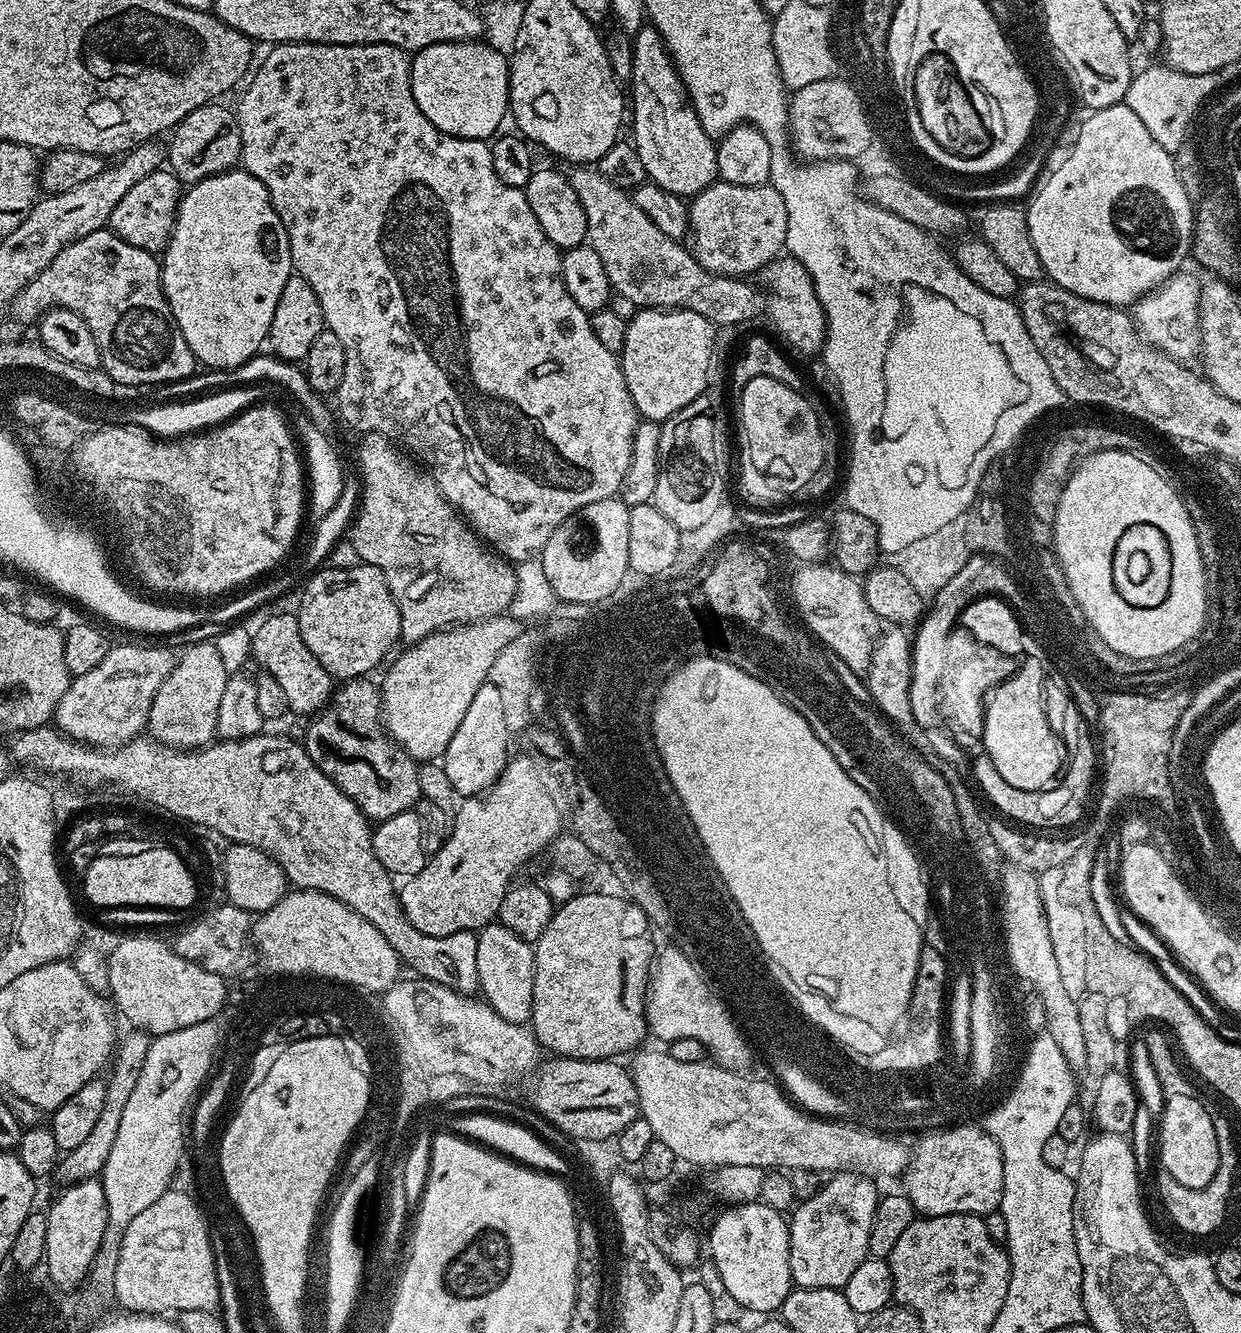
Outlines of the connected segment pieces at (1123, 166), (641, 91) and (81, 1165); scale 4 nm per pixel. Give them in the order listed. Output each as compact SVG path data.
M1121 102L1114 106L1106 106L1100 115L1093 111L1092 120L1088 121L1087 127L1084 128L1083 137L1077 144L1072 158L1052 177L1051 183L1048 183L1047 188L1037 197L1036 204L1026 208L1030 242L1034 242L1034 250L1038 250L1045 277L1060 288L1070 290L1087 300L1113 306L1132 306L1141 296L1147 296L1149 292L1166 283L1171 276L1177 275L1179 268L1176 267L1184 259L1187 261L1192 251L1194 200L1192 204L1191 198L1188 197L1188 188L1184 185L1183 178L1176 173L1176 164L1172 160L1175 160L1173 153L1167 152L1162 146L1158 146L1158 142L1154 142L1154 138L1150 138L1150 130L1146 130L1142 118L1138 118L1138 114L1134 114L1134 110L1130 110L1128 104Z
M644 26L633 39L633 72L630 81L630 124L632 120L631 143L636 145L638 158L642 158L642 166L646 170L651 183L662 186L670 194L681 198L691 198L702 190L706 190L718 180L718 158L713 137L706 134L698 114L684 91L684 84L668 55L667 48L658 39L656 29Z
M128 1030L114 1049L114 1059L106 1076L104 1089L106 1098L102 1106L102 1114L98 1114L98 1122L91 1134L74 1150L70 1150L56 1165L55 1175L61 1176L64 1182L90 1180L99 1177L106 1166L106 1158L110 1158L110 1150L114 1146L114 1138L118 1138L118 1126L122 1126L122 1110L126 1110L126 1102L130 1102L130 1094L134 1094L134 1085L138 1082L138 1074L142 1070L142 1062L146 1060L146 1050L150 1050L153 1037L139 1030Z

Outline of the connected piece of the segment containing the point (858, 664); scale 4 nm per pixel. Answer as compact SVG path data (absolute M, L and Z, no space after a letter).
M828 562L805 563L797 568L792 576L792 600L804 619L804 628L854 672L867 673L877 637L882 632L882 621L870 606L863 583L852 573Z

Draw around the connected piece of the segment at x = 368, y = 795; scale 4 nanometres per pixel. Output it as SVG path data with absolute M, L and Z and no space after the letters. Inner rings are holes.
M357 678L354 680L343 681L333 691L332 699L320 710L319 714L316 717L313 717L308 723L309 726L306 730L306 738L304 737L304 745L308 753L315 755L322 753L324 754L325 760L321 759L319 761L320 768L326 773L327 776L331 777L334 780L335 784L339 786L343 792L351 796L352 801L364 812L364 816L372 822L378 822L381 816L386 817L389 820L392 817L397 817L398 814L411 811L416 805L417 801L421 801L420 787L418 786L418 772L419 765L412 756L406 754L403 747L400 744L397 744L396 741L384 730L383 727L383 717L380 714L380 693L378 691L377 685L374 683L371 684L371 679L368 678Z

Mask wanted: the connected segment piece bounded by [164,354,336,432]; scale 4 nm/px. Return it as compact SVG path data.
M258 354L247 360L240 367L211 369L195 373L186 379L176 380L174 383L165 385L164 390L170 393L170 396L196 396L217 388L253 385L255 383L271 384L270 382L286 384L287 390L302 406L301 411L303 415L306 415L320 429L327 432L332 430L331 426L333 422L336 422L333 409L329 406L329 403L327 406L323 401L325 399L318 392L313 390L313 387L309 384L309 380L305 377L303 369L291 361L283 360L271 354Z

